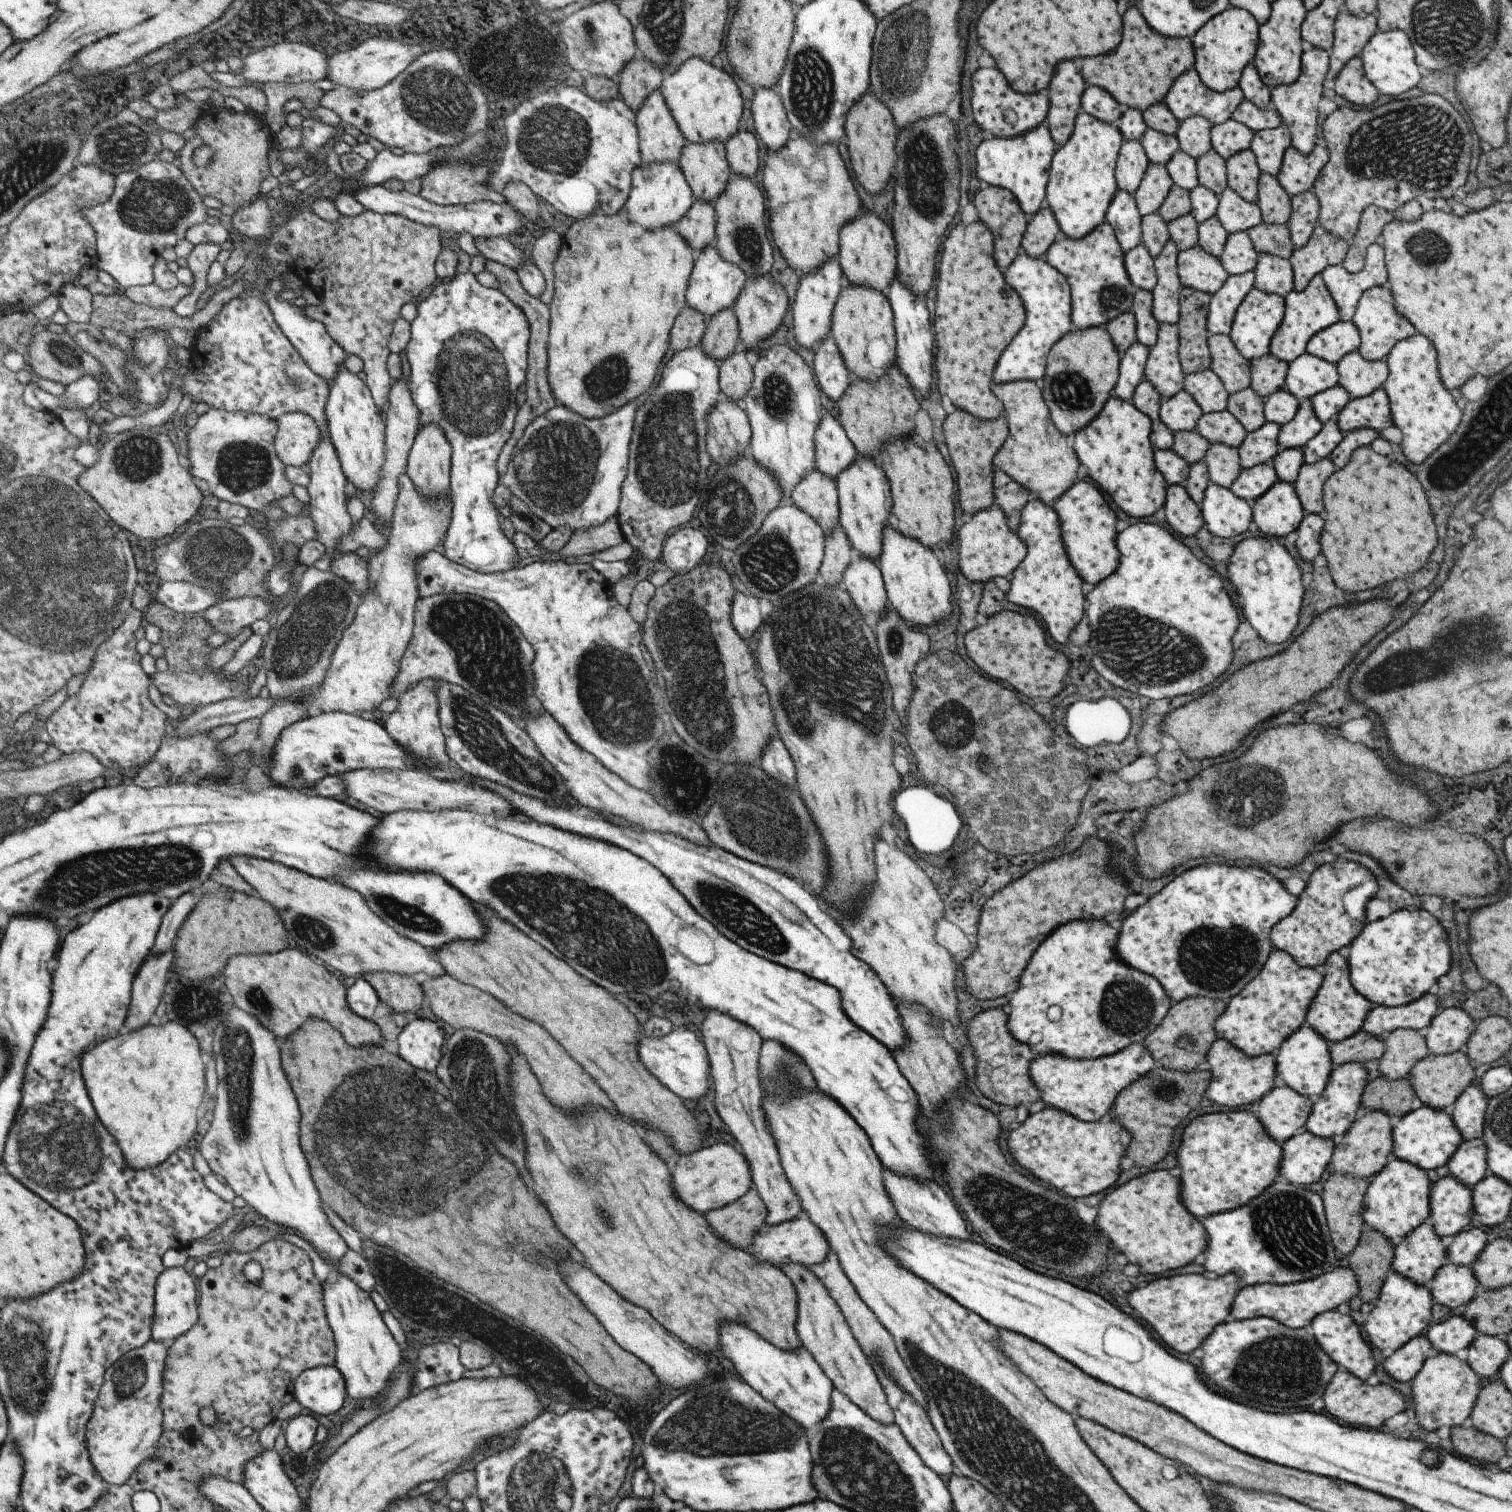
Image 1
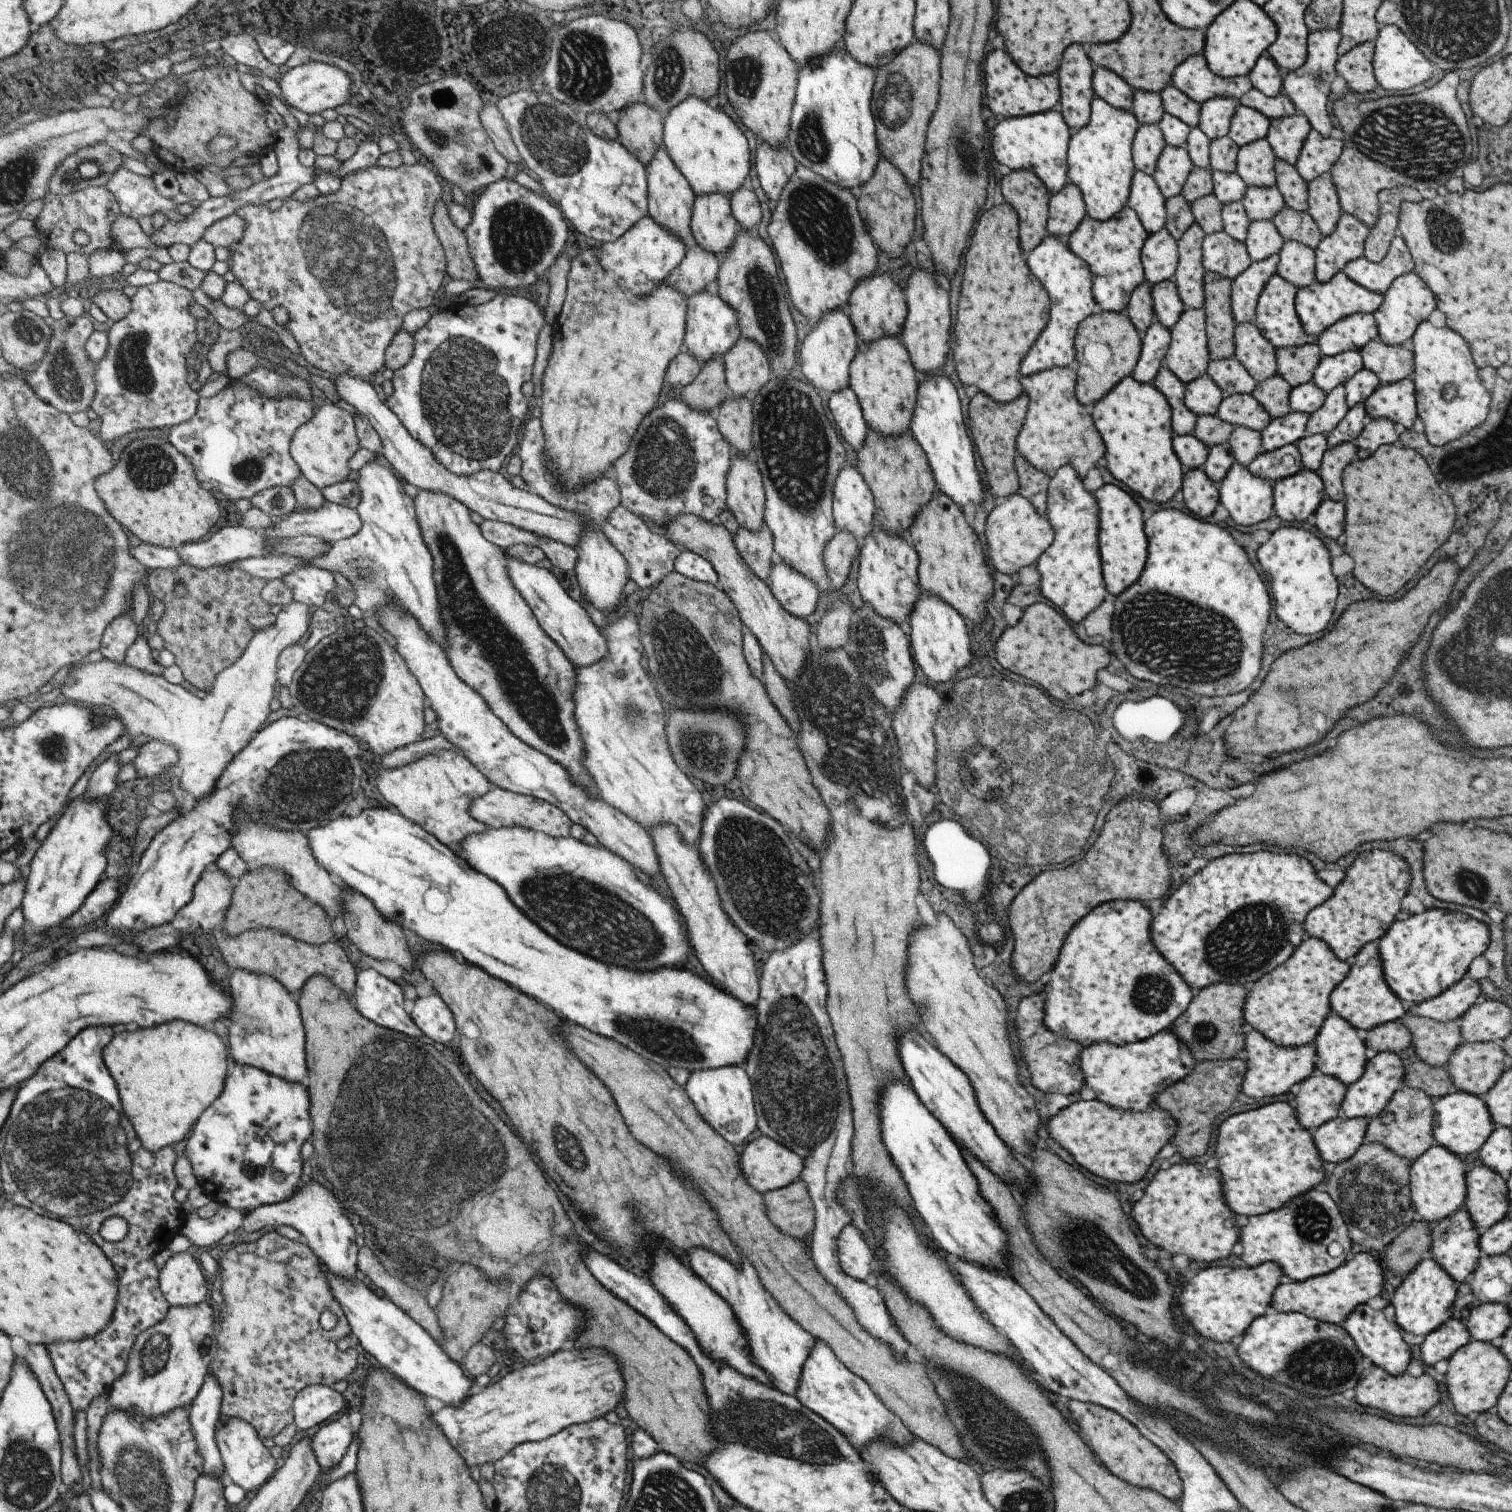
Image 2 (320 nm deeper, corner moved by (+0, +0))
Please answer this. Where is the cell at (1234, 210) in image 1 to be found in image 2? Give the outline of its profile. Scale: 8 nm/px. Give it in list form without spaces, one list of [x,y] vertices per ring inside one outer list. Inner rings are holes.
[[[1248,186],[1241,200],[1245,214],[1251,221],[1272,220],[1285,206],[1279,189],[1273,186]]]

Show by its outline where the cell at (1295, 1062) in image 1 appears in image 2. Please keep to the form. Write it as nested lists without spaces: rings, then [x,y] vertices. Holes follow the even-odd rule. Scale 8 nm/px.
[[[1331,1011],[1321,1023],[1312,1042],[1316,1054],[1315,1071],[1335,1077],[1345,1086],[1355,1082],[1364,1073],[1367,1062],[1365,1059],[1366,1046],[1361,1035],[1360,1030],[1353,1028],[1343,1017]]]

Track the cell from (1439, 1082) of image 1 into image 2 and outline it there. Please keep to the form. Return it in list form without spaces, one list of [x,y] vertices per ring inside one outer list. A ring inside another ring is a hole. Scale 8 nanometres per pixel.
[[[1496,1041],[1461,1042],[1451,1053],[1445,1069],[1455,1090],[1481,1097],[1508,1064],[1506,1054]]]

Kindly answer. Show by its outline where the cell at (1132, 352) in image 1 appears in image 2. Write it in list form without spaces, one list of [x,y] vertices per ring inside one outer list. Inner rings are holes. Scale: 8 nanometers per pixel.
[[[1153,320],[1143,335],[1140,355],[1130,376],[1136,381],[1151,383],[1159,367],[1163,365],[1169,343],[1170,331],[1168,328],[1159,321]]]

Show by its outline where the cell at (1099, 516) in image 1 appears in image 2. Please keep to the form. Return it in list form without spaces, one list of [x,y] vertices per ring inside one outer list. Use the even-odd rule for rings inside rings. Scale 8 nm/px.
[[[1104,484],[1092,492],[1098,506],[1098,549],[1104,587],[1115,597],[1130,587],[1141,574],[1147,558],[1147,537],[1143,532],[1141,508],[1125,490]]]

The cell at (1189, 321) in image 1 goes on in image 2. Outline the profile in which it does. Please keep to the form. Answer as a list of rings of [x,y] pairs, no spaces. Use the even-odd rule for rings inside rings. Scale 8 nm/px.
[[[1207,271],[1203,277],[1204,317],[1208,358],[1234,356],[1235,322],[1230,311],[1231,280]]]

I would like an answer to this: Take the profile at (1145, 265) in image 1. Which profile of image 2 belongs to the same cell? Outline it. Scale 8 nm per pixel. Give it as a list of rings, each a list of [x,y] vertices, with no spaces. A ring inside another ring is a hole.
[[[1165,227],[1148,235],[1143,243],[1140,261],[1144,280],[1154,285],[1171,280],[1178,263],[1176,240]]]

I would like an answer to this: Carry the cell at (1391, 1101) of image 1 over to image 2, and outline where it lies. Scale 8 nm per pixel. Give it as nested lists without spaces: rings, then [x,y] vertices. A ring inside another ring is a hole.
[[[1421,1060],[1413,1062],[1404,1070],[1403,1082],[1407,1082],[1407,1085],[1411,1088],[1422,1090],[1433,1100],[1446,1095],[1449,1093],[1449,1090],[1455,1091],[1455,1088],[1452,1085],[1452,1080],[1450,1079],[1448,1070],[1445,1069],[1445,1066],[1431,1067]]]

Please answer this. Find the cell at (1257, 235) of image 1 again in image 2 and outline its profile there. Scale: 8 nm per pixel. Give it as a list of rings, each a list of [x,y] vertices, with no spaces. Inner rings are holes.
[[[1283,206],[1271,222],[1285,241],[1297,241],[1314,249],[1323,238],[1318,226],[1311,216],[1308,216],[1307,211],[1296,211]]]

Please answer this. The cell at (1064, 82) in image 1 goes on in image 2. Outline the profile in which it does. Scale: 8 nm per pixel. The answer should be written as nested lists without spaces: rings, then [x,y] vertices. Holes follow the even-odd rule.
[[[1071,44],[1071,48],[1063,52],[1055,72],[1060,88],[1057,108],[1071,132],[1086,125],[1089,120],[1090,104],[1095,96],[1092,72],[1093,64],[1079,44]]]

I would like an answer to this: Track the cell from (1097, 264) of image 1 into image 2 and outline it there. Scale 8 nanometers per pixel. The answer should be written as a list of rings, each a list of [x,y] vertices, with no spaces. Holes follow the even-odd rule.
[[[1125,205],[1106,221],[1085,217],[1067,236],[1070,251],[1090,268],[1092,295],[1102,311],[1124,311],[1131,292],[1144,281],[1140,254],[1148,235],[1135,211]]]

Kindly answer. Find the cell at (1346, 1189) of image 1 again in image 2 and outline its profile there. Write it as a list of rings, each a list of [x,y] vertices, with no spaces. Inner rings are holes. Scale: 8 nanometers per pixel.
[[[1363,1142],[1353,1156],[1347,1160],[1335,1163],[1327,1168],[1325,1178],[1325,1193],[1327,1193],[1336,1206],[1341,1210],[1343,1220],[1351,1242],[1355,1242],[1355,1248],[1363,1248],[1363,1253],[1375,1252],[1375,1256],[1384,1256],[1384,1250],[1388,1244],[1413,1220],[1417,1218],[1417,1212],[1413,1206],[1408,1172],[1410,1161],[1407,1157],[1399,1156],[1391,1149],[1379,1143]]]

